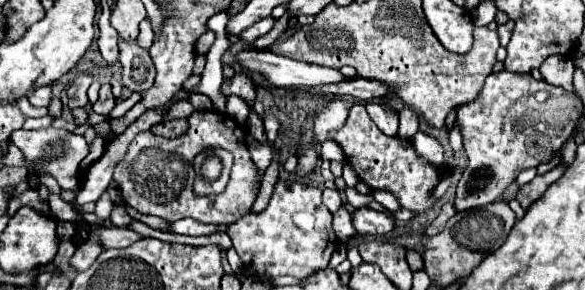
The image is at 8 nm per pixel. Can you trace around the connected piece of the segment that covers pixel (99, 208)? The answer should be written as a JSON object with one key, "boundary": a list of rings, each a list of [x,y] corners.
{"boundary":[[[105,191],[105,195],[101,195],[101,199],[97,199],[97,201],[95,201],[95,215],[97,215],[97,221],[99,221],[99,223],[101,223],[101,221],[105,221],[105,219],[109,217],[111,209],[113,209],[111,197],[109,197],[109,193]]]}

